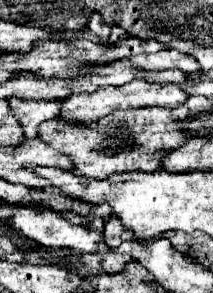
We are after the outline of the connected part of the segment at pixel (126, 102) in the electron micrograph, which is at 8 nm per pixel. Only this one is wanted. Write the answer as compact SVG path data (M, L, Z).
M132 80L132 84L124 84L122 88L106 86L98 88L92 94L74 94L66 100L62 100L62 118L66 120L78 120L92 124L104 116L108 116L114 110L126 110L126 108L146 108L146 106L164 106L164 108L176 108L184 104L190 98L190 94L172 82L146 82L146 80Z

